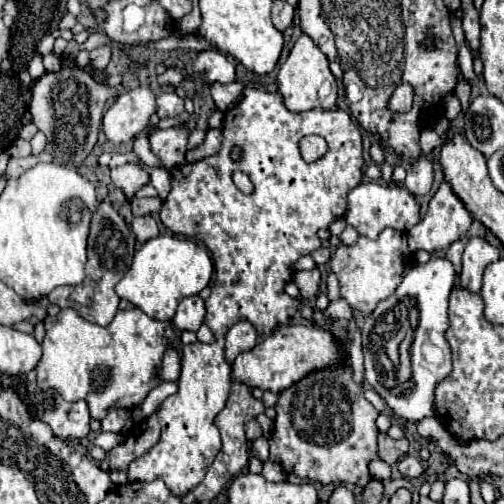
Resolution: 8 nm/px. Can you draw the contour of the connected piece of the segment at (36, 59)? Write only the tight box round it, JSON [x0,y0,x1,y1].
[28,53,46,81]

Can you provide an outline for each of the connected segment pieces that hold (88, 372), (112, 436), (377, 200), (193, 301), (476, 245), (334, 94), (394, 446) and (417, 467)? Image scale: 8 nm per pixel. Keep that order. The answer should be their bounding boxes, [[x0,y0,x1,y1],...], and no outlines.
[[36,309,174,419],[94,433,120,451],[344,183,420,237],[172,295,206,331],[460,237,500,293],[278,35,338,113],[378,433,408,459],[398,455,424,479]]

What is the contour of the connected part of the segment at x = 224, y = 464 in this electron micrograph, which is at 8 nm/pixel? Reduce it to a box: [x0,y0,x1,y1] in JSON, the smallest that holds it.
[182,381,264,503]

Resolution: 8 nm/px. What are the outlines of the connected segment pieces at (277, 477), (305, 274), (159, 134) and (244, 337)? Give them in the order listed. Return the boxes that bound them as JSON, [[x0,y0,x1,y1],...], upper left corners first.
[[262,461,286,481],[292,269,320,299],[148,127,188,172],[226,321,258,361]]

